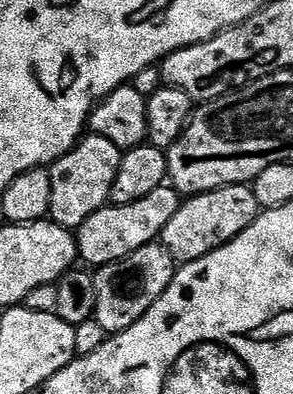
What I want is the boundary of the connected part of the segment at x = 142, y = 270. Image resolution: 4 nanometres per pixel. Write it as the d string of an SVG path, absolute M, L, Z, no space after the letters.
M150 242L144 248L136 248L124 260L116 260L107 266L97 267L94 274L96 284L96 308L94 309L94 319L104 328L107 335L113 336L132 328L160 296L172 284L176 273L176 263L173 256L168 252L168 248L158 242Z

